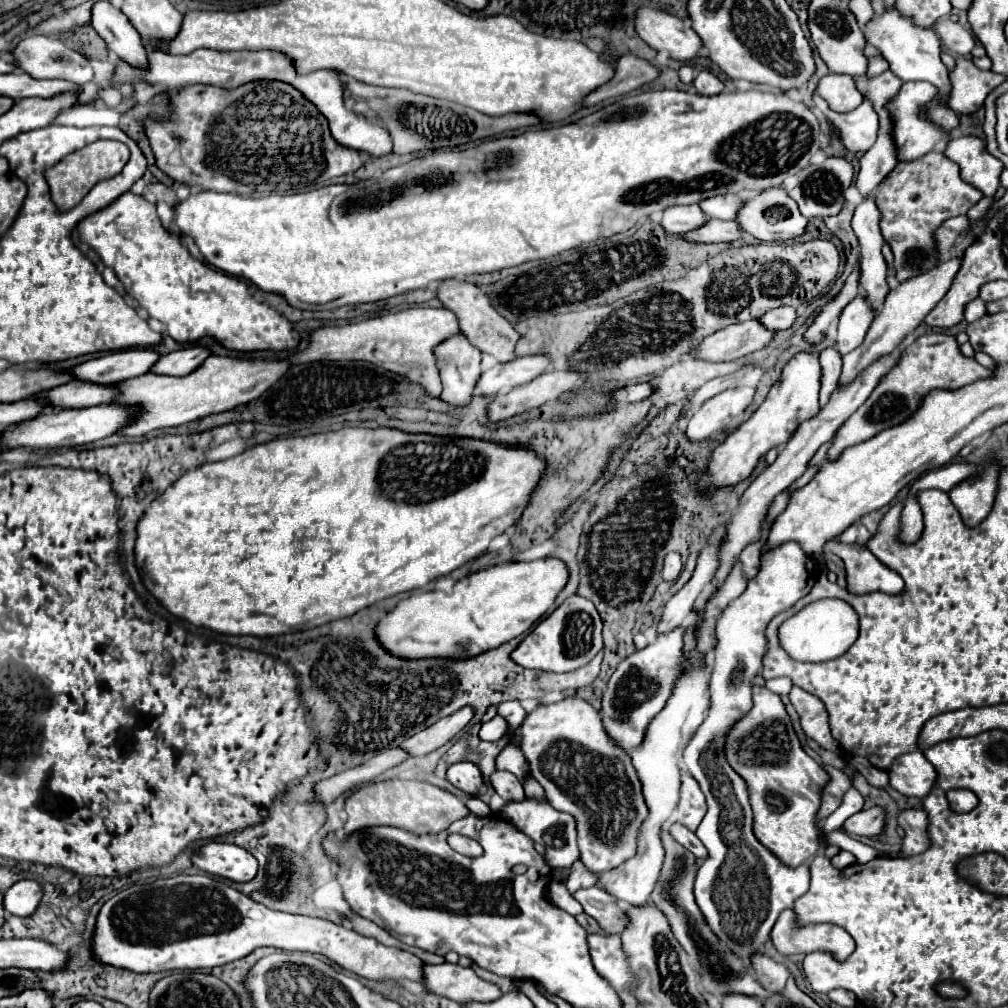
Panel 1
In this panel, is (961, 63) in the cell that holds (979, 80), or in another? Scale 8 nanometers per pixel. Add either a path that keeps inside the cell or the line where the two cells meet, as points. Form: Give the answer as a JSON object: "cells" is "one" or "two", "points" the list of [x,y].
{"cells":"one","points":[[972,69]]}

